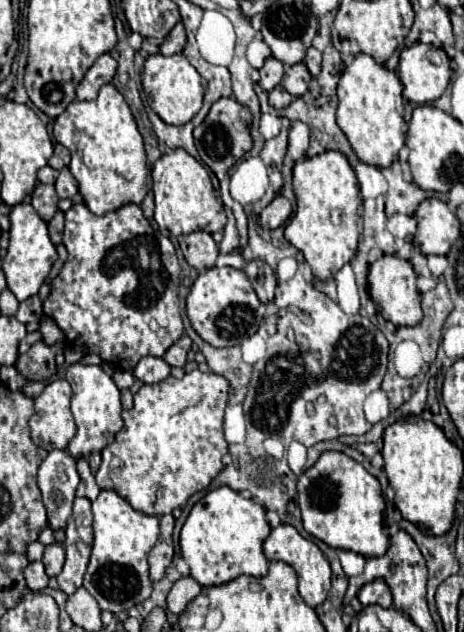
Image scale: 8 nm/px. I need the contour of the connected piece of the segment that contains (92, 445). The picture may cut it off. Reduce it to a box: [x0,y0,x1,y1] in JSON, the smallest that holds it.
[64,363,122,457]

